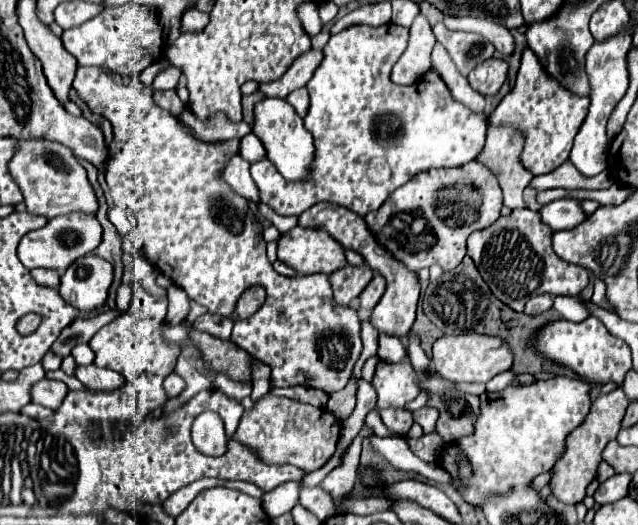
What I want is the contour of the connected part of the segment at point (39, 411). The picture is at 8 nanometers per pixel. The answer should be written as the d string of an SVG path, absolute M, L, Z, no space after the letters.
M27 404L27 406L23 406L23 408L21 408L21 414L29 416L29 418L35 418L35 420L41 420L41 418L47 418L47 416L51 416L53 412L51 412L49 408L43 408L43 406L39 406L39 404Z

